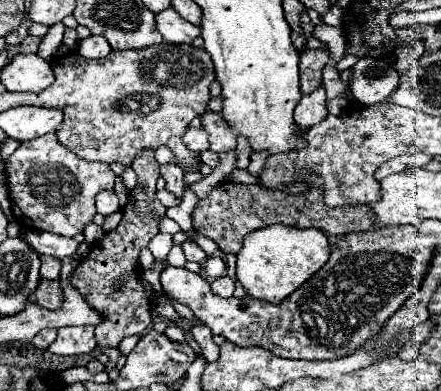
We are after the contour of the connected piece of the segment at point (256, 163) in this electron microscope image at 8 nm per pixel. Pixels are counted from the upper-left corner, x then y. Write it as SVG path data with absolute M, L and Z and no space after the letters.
M251 154L251 162L249 162L249 166L247 166L247 172L249 172L251 176L259 178L259 174L261 174L261 170L263 170L263 166L265 166L267 156L269 156L269 154Z

